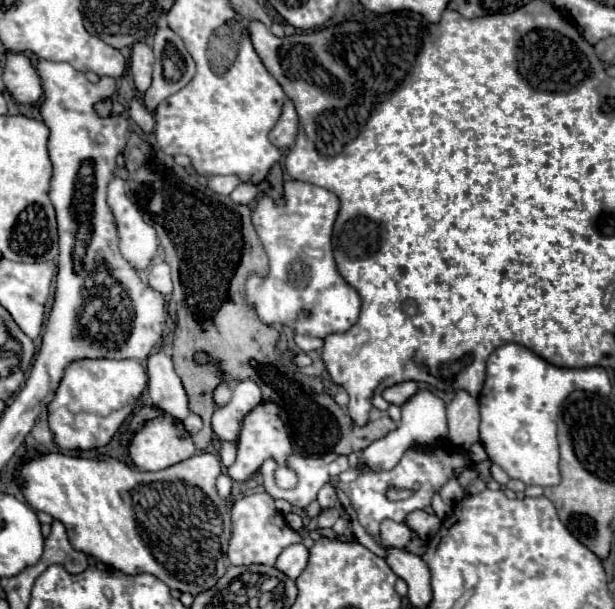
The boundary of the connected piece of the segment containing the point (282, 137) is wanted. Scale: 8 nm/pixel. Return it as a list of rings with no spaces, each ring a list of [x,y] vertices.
[[[285,99],[283,113],[281,113],[275,129],[269,133],[269,139],[275,147],[285,149],[295,143],[295,137],[297,137],[297,111],[295,111],[295,105],[289,99]]]

